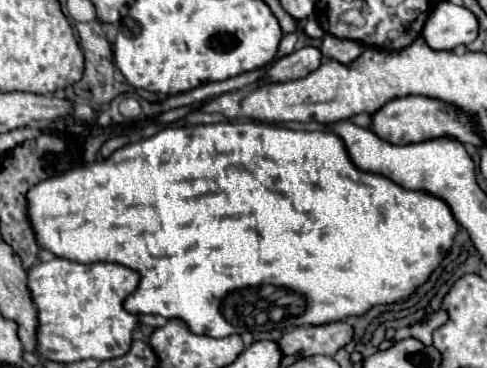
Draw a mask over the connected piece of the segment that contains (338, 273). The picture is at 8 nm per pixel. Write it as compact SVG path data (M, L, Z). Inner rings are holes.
M257 121L161 129L147 139L117 149L107 161L79 165L61 177L41 181L35 189L31 189L31 193L27 193L27 201L31 201L31 221L35 221L35 233L43 249L71 261L77 259L79 263L111 261L135 269L141 275L141 283L137 291L125 299L125 309L129 313L153 313L167 319L181 319L193 333L209 337L227 337L233 333L243 335L245 329L255 333L303 325L317 327L365 315L375 305L403 303L439 267L459 233L459 223L443 199L425 191L403 189L379 173L361 171L351 161L339 135L325 131L293 131Z

